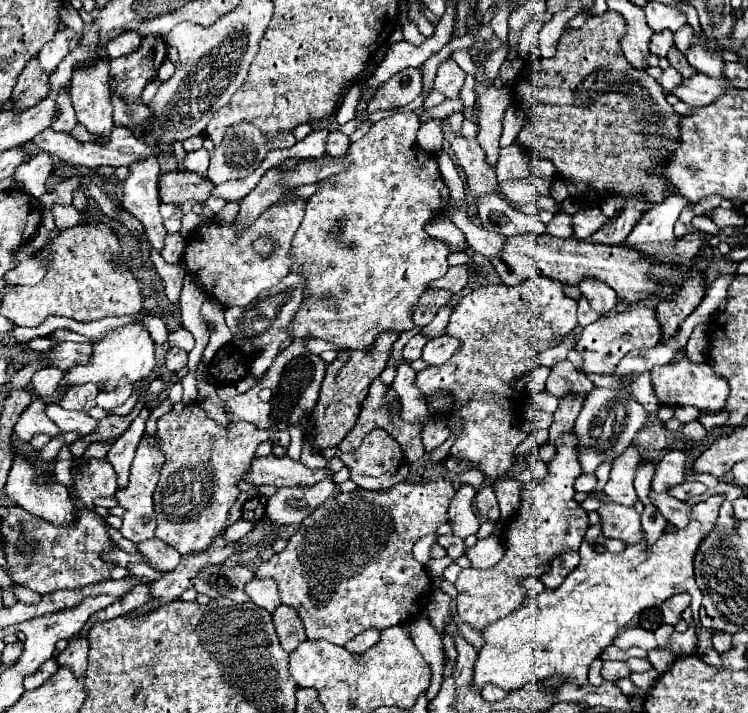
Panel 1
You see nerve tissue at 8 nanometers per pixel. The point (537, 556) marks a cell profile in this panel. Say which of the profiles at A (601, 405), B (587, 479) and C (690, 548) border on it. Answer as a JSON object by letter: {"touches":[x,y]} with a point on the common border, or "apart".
{"A":{"touches":[578,450]},"B":{"touches":[575,481]},"C":{"touches":[502,618]}}

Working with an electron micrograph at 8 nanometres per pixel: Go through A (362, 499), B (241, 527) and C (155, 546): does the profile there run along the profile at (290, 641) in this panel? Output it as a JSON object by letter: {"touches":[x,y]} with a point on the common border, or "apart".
{"A":{"touches":[297,616]},"B":"apart","C":"apart"}

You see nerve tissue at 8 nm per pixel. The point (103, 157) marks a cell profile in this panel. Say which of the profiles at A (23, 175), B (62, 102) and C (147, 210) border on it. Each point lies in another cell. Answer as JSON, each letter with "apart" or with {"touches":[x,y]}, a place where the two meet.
{"A":{"touches":[45,152]},"B":{"touches":[59,130]},"C":{"touches":[143,157]}}

